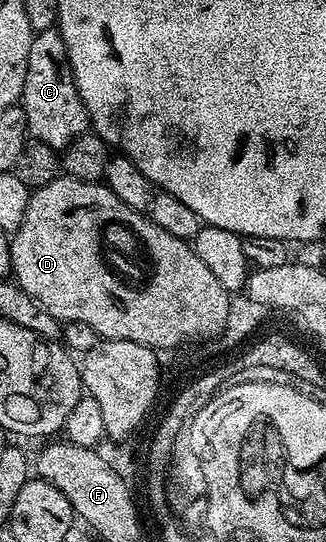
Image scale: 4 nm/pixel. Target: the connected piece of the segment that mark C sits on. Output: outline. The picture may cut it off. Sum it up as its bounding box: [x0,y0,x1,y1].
[21,29,91,152]

